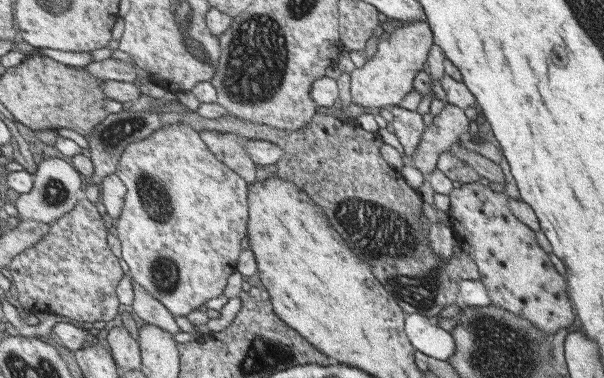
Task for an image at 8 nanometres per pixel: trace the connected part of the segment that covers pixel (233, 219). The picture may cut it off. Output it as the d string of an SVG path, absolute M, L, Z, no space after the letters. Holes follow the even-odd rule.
M185 123L168 124L158 128L156 132L152 132L150 137L130 143L126 147L126 151L120 157L118 163L118 171L116 174L121 177L128 188L128 196L124 198L124 208L122 208L122 216L118 220L114 220L117 238L121 242L122 263L126 267L133 281L144 286L147 292L160 300L172 314L175 316L188 317L192 312L197 311L200 306L204 306L208 300L219 298L225 295L226 287L230 286L230 276L234 272L238 272L238 254L240 253L240 240L246 234L246 184L244 179L238 176L238 173L224 164L217 156L206 146L206 142L199 137L198 132ZM158 202L164 202L164 214L166 216L158 216Z

